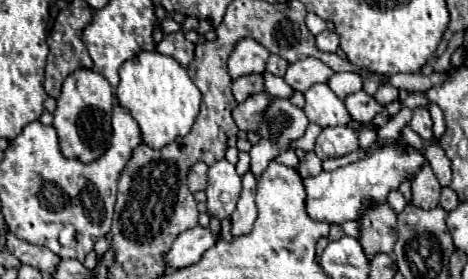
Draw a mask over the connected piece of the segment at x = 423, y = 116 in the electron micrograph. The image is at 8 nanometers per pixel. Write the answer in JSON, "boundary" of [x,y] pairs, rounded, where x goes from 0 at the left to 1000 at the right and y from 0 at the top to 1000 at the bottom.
{"boundary":[[[889,387],[885,409],[880,409],[880,430],[876,430],[876,452],[880,452],[885,473],[893,473],[902,487],[906,509],[919,509],[927,495],[927,480],[923,480],[923,423],[919,423],[915,387]]]}

